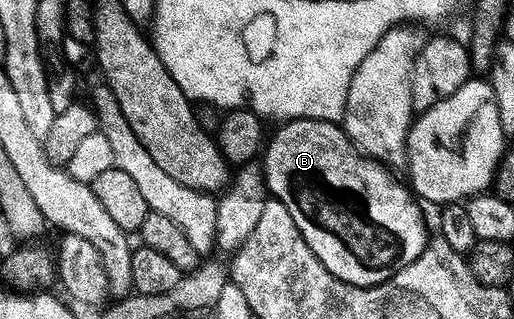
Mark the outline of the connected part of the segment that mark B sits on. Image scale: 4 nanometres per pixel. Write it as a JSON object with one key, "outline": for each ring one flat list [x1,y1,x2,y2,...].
{"outline":[[298,119,285,121,276,134,269,136,262,153,262,168,269,194,290,211,302,239,314,255,338,279,358,287,370,287,390,279,402,267,414,263,430,244,424,213,417,194,395,177,389,166,365,157,335,121]]}

